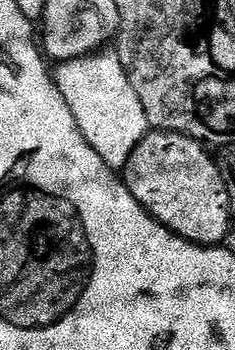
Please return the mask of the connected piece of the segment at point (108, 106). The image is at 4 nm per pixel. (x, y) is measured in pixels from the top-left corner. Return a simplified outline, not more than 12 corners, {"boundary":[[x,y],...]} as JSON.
{"boundary":[[116,50],[58,62],[79,133],[120,172],[151,128]]}

